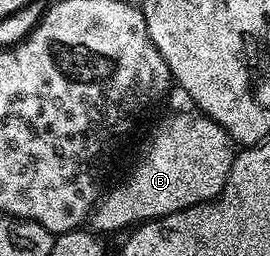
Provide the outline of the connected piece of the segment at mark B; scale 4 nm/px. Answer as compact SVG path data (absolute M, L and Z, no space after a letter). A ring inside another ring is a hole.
M170 88L168 101L169 110L162 115L137 166L114 189L106 188L93 206L88 224L98 234L128 230L192 205L202 205L205 201L220 197L224 191L235 156L233 138L198 107L185 89Z

